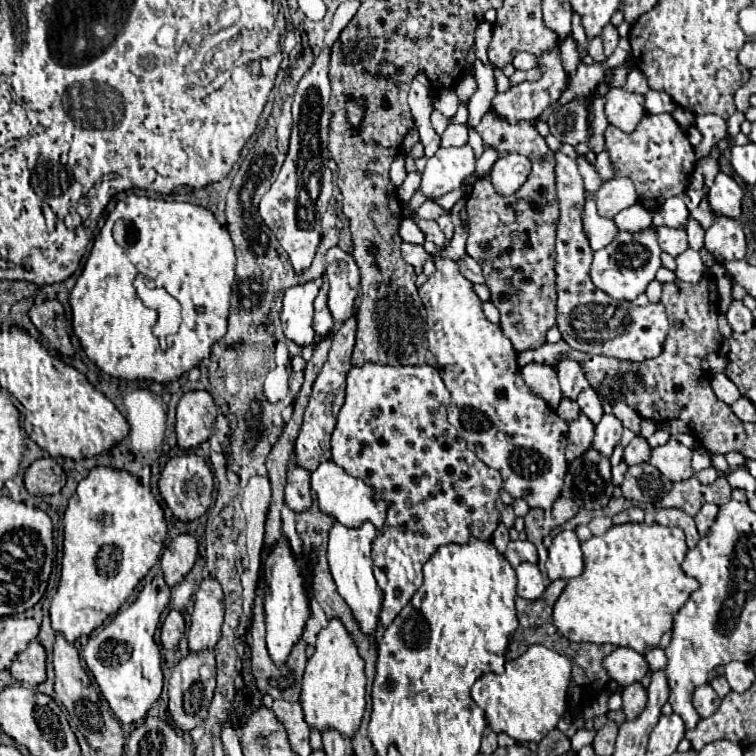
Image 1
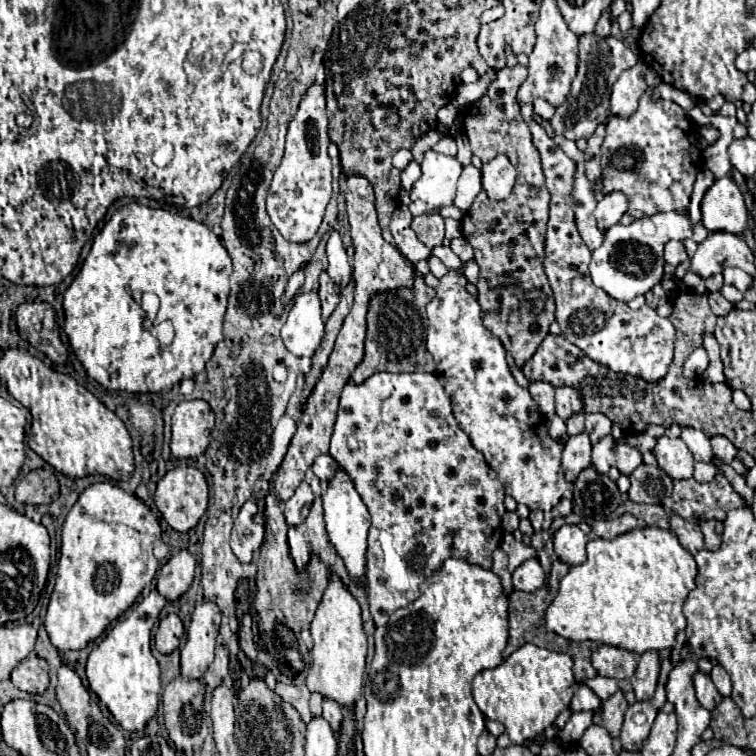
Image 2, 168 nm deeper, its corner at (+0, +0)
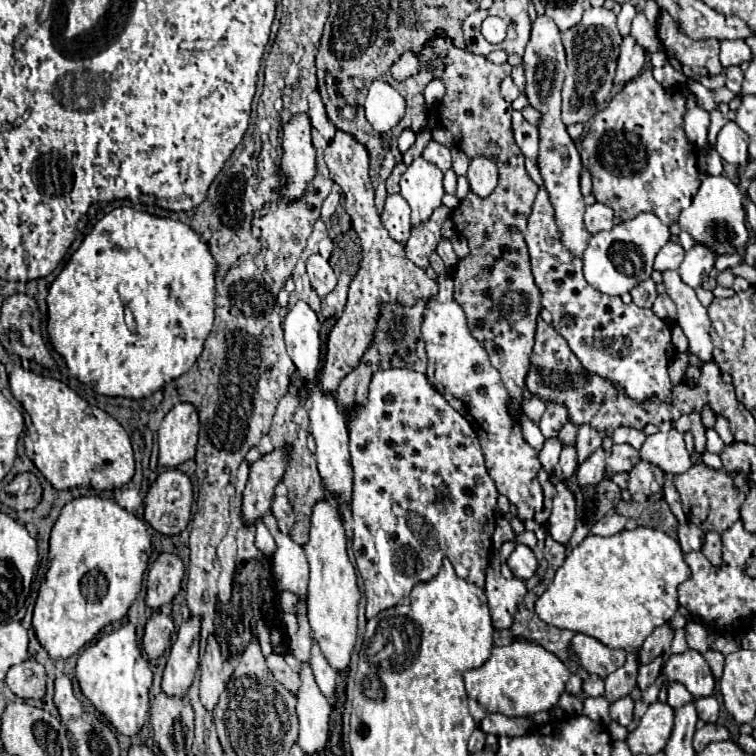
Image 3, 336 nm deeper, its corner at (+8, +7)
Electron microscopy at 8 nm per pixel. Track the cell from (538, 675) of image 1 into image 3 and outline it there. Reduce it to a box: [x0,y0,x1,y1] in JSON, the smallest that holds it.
[464,642,570,716]

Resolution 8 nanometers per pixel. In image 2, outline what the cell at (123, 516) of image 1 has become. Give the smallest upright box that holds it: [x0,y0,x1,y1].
[44,481,162,653]

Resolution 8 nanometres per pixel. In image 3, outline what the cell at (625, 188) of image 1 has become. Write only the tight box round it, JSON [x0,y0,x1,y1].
[584,202,614,234]

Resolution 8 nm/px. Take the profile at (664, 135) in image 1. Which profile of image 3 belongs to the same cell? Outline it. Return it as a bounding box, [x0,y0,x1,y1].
[580,68,700,226]

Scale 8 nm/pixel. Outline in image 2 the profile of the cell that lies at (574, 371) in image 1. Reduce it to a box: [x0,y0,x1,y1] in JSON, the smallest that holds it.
[556,385,582,421]

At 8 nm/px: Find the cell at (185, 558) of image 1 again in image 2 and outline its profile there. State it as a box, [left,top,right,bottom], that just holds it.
[156,549,196,601]

